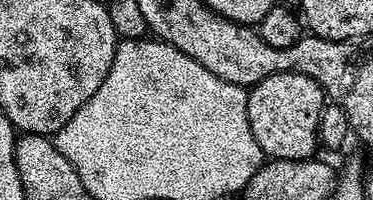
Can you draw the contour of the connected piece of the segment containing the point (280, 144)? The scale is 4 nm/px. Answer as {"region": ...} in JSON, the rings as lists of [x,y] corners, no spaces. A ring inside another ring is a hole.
{"region":[[[280,72],[252,85],[248,93],[247,122],[251,122],[251,134],[266,157],[307,160],[318,151],[319,114],[323,114],[327,97],[314,80],[298,72]]]}

